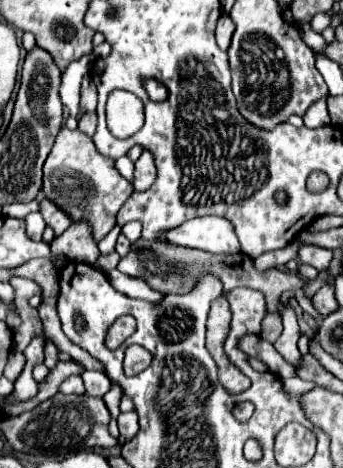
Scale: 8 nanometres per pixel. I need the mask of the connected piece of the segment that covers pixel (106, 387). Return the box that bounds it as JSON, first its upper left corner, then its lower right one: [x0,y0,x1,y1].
[82,371,110,397]

